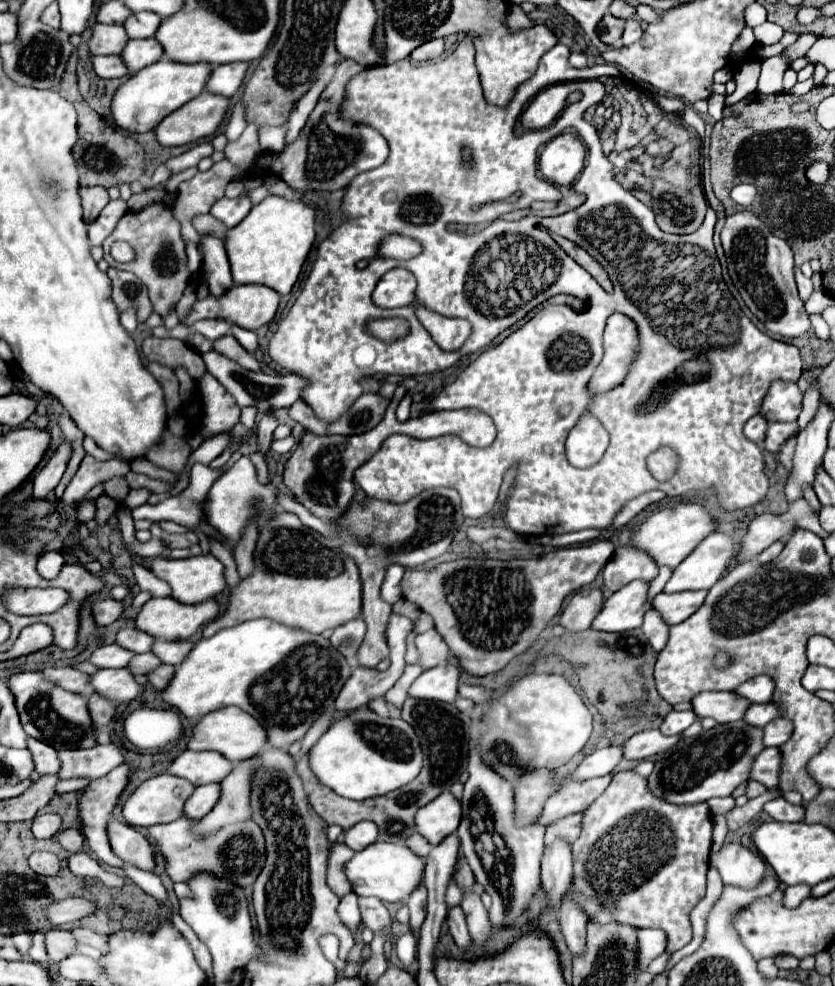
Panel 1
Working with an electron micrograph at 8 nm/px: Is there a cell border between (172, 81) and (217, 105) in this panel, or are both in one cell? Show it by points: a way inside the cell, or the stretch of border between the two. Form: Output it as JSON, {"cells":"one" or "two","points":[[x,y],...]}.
{"cells":"two","points":[[154,130],[169,114],[181,109],[181,106],[184,106],[187,102],[193,101],[193,98],[202,94],[205,90]]}

